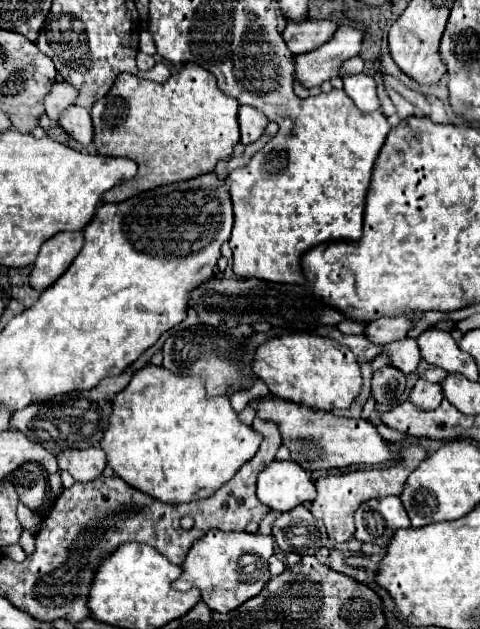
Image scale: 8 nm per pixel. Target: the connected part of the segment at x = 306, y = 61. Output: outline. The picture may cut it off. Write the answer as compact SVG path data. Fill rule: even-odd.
M340 25L336 35L316 51L296 55L296 79L306 87L322 85L340 75L340 67L350 57L358 55L362 47L362 31Z

